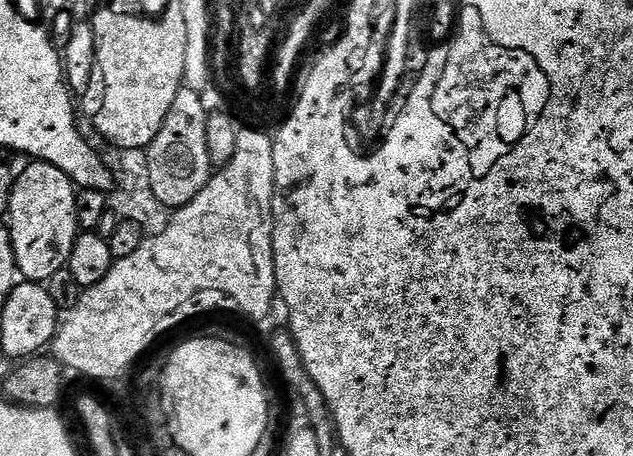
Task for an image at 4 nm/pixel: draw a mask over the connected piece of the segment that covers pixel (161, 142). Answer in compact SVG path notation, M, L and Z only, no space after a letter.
M180 87L170 114L166 114L166 122L162 122L162 130L158 130L154 142L146 149L154 195L169 210L185 208L205 188L214 171L206 144L210 108L204 105L203 99L201 93Z

